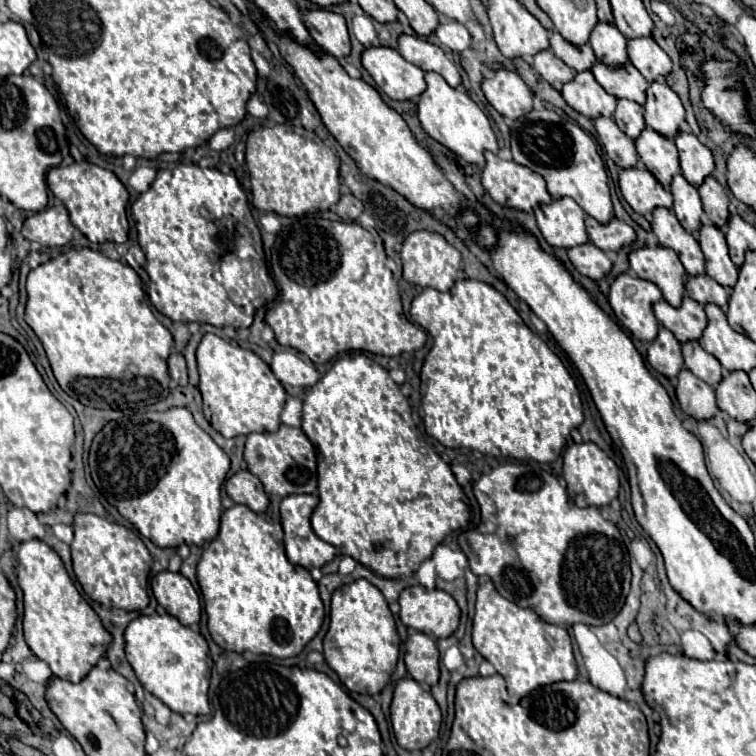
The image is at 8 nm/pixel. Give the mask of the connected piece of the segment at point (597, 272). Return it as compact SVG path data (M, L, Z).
M586 243L586 245L578 245L572 247L568 251L568 257L572 261L572 265L576 267L576 271L592 281L600 281L602 277L606 277L612 269L612 263L608 259L608 255L604 251L600 251L596 245Z

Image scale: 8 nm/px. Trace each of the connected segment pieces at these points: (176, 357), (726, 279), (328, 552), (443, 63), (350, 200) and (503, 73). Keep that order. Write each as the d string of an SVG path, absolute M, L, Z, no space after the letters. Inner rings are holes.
M172 353L172 355L168 357L168 373L170 373L170 377L172 377L180 387L184 387L184 385L188 383L186 361L184 361L184 357L182 357L180 353Z
M702 225L698 243L706 255L706 273L712 275L712 279L716 279L722 287L732 289L736 285L738 269L730 261L724 233L714 225Z
M288 495L282 499L280 503L280 515L282 515L282 529L284 529L284 549L286 549L286 557L290 563L300 565L304 569L312 569L312 567L322 567L328 561L334 559L336 549L322 541L310 527L310 517L314 507L318 505L318 497L316 495Z
M400 35L398 39L398 51L408 63L420 67L422 71L436 71L440 73L450 87L460 87L462 77L456 69L456 65L444 55L444 51L422 37L410 37L410 35Z
M342 195L336 205L336 213L344 221L356 221L362 213L362 201L358 201L354 195Z
M500 69L492 79L484 79L482 91L488 103L512 121L528 115L532 111L532 91L526 87L520 75L514 71Z

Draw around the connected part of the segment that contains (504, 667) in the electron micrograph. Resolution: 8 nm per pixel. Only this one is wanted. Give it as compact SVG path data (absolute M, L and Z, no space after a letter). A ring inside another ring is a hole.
M486 581L478 587L478 599L476 599L476 615L474 615L474 629L472 629L472 643L476 647L476 651L494 665L494 669L506 679L506 687L508 687L508 703L516 705L536 687L548 685L548 683L556 683L556 681L574 681L578 675L576 669L576 661L574 661L574 653L572 653L572 643L570 643L570 635L564 627L560 625L550 625L550 623L542 623L540 617L532 611L532 609L522 609L516 603L504 599L494 587L492 581Z

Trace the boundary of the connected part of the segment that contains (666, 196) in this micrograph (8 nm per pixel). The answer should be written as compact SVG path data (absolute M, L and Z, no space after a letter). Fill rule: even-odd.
M644 167L622 169L620 171L620 189L626 203L644 217L650 217L654 209L664 207L672 209L672 193L666 191L654 175Z

